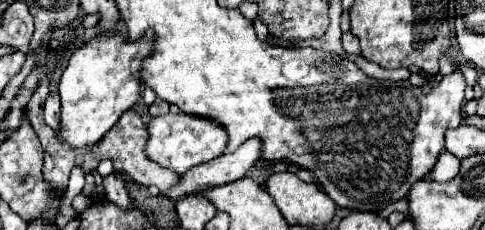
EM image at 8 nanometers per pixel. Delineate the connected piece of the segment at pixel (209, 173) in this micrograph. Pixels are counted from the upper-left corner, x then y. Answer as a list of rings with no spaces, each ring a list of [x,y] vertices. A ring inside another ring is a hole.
[[[249,138],[235,152],[225,152],[215,160],[191,168],[181,176],[177,188],[173,188],[173,192],[167,192],[167,196],[171,200],[179,200],[187,194],[199,192],[201,188],[213,188],[243,178],[261,158],[261,146],[263,144],[259,138]]]

